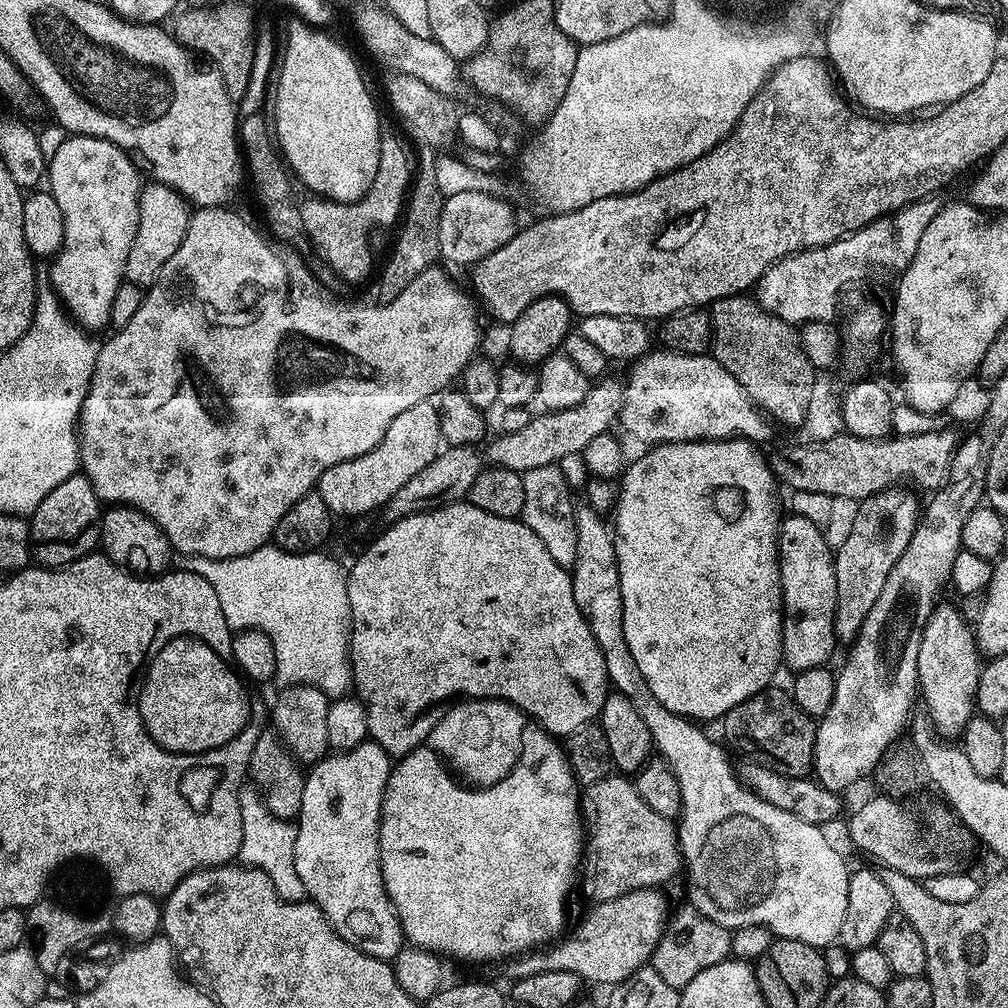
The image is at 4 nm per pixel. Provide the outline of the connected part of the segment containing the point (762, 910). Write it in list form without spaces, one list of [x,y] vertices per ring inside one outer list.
[[[587,502],[576,508],[576,560],[570,569],[574,602],[578,602],[578,610],[582,618],[586,618],[586,626],[590,626],[590,634],[594,634],[594,642],[598,642],[598,650],[602,650],[602,662],[606,662],[609,685],[621,692],[634,706],[634,710],[638,710],[642,722],[646,722],[646,730],[650,730],[655,751],[676,776],[680,787],[680,854],[683,871],[688,871],[687,899],[698,911],[706,914],[706,918],[729,930],[742,926],[762,926],[773,937],[806,942],[821,950],[837,943],[842,922],[846,918],[850,875],[850,867],[844,861],[843,854],[828,841],[824,833],[827,831],[821,825],[802,822],[802,818],[794,818],[794,814],[778,810],[778,806],[772,806],[762,799],[745,781],[743,784],[736,777],[727,754],[700,729],[703,727],[685,716],[675,716],[666,710],[666,706],[662,706],[662,702],[658,702],[658,698],[654,698],[646,678],[642,678],[642,670],[638,670],[638,662],[634,662],[634,654],[630,654],[630,646],[626,646],[616,542],[613,529],[609,525],[607,528],[604,520],[605,517],[595,512]]]

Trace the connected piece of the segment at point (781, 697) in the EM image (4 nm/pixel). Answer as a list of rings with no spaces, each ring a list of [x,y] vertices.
[[[766,687],[746,703],[734,706],[734,710],[722,718],[722,725],[736,740],[744,740],[749,736],[770,759],[777,760],[772,762],[787,775],[807,777],[812,771],[817,721],[805,714],[785,689],[783,692],[776,687]]]

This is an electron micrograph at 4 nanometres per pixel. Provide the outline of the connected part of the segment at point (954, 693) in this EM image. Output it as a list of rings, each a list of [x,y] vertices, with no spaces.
[[[937,603],[922,630],[922,642],[918,646],[918,686],[923,700],[925,698],[928,702],[927,711],[932,713],[940,731],[950,738],[959,737],[968,720],[974,715],[981,667],[982,653],[976,643],[973,625],[969,624],[955,603]]]

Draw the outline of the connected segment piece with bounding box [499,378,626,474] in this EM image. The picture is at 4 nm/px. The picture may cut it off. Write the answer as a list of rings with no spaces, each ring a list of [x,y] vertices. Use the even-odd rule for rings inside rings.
[[[600,378],[589,387],[586,398],[578,406],[570,406],[557,412],[541,411],[533,415],[526,430],[518,430],[501,435],[500,464],[501,469],[526,473],[538,470],[538,466],[550,466],[564,460],[567,456],[579,457],[590,441],[598,434],[609,431],[620,419],[624,406],[625,385],[609,378]]]

